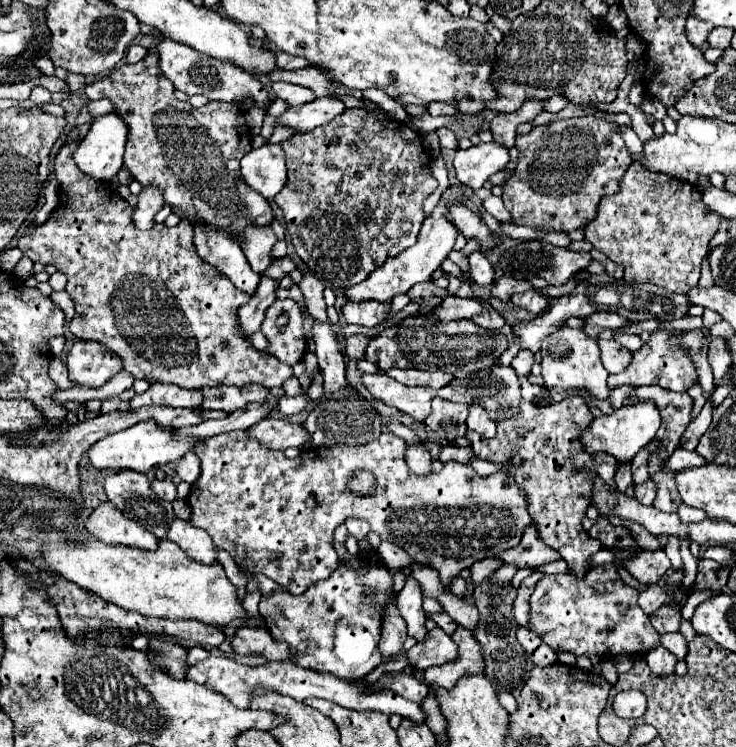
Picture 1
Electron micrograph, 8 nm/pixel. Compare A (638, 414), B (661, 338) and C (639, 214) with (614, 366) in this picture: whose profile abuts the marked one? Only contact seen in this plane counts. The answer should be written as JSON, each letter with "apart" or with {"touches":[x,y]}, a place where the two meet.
{"A":"apart","B":{"touches":[625,367]},"C":"apart"}

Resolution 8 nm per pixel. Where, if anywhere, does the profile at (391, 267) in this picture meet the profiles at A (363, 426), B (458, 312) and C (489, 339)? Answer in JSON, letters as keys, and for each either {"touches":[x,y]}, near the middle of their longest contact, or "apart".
{"A":"apart","B":"apart","C":{"touches":[417,283]}}

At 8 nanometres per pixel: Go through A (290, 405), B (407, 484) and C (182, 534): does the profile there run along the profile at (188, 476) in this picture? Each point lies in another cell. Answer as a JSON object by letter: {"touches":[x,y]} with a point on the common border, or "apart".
{"A":"apart","B":{"touches":[199,466]},"C":"apart"}

